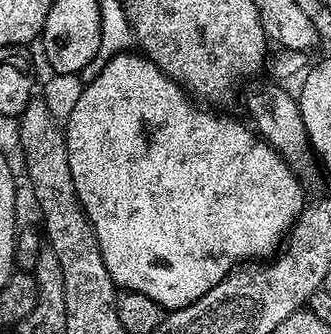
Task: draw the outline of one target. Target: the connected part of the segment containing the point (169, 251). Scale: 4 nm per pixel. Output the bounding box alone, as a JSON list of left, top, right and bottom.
[64,51,307,311]

